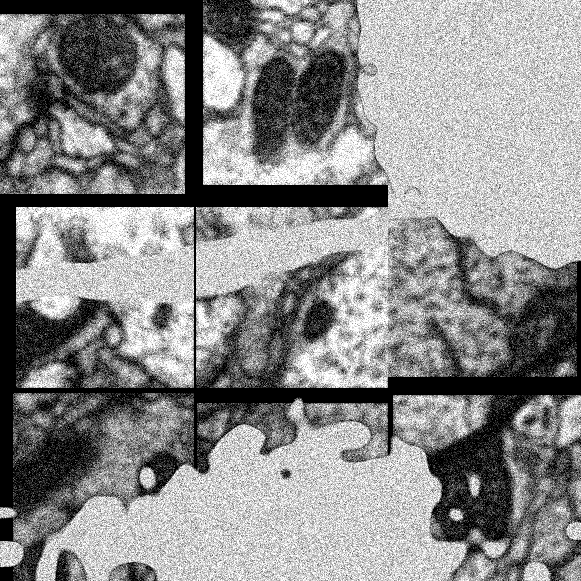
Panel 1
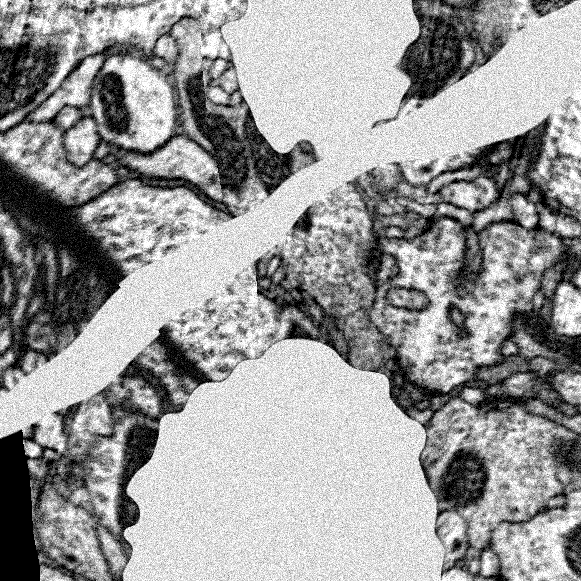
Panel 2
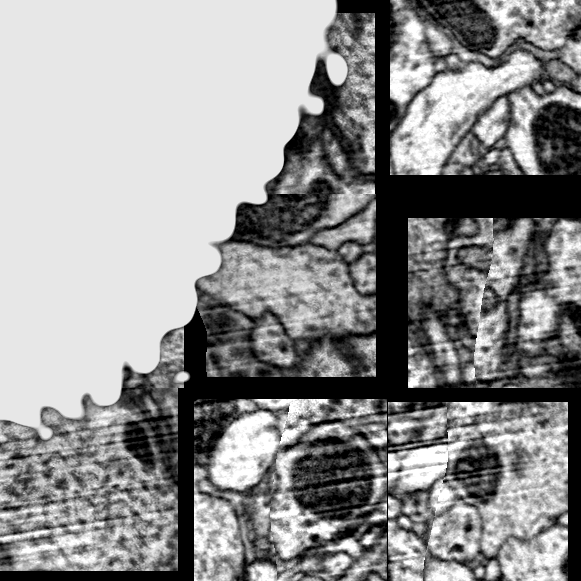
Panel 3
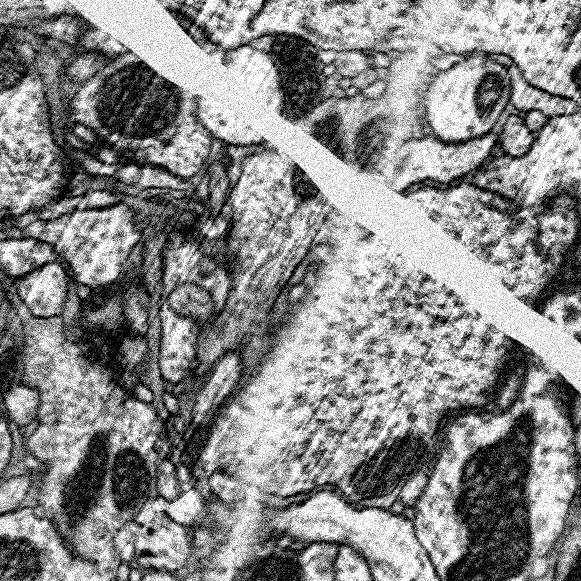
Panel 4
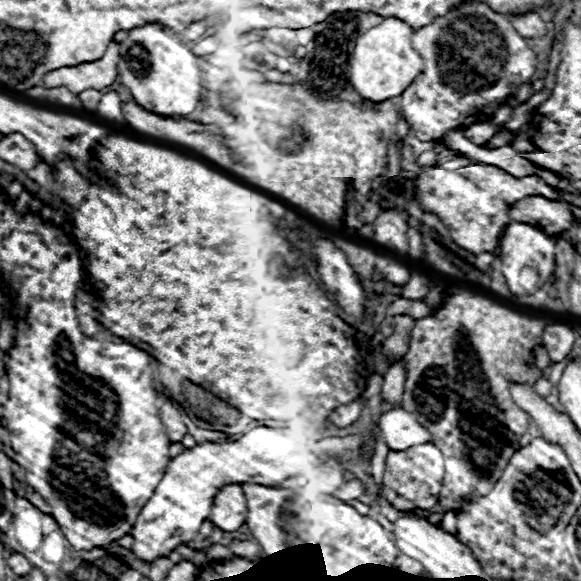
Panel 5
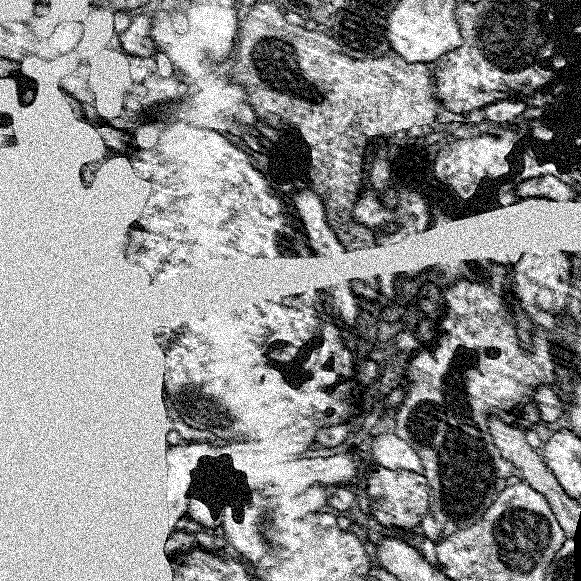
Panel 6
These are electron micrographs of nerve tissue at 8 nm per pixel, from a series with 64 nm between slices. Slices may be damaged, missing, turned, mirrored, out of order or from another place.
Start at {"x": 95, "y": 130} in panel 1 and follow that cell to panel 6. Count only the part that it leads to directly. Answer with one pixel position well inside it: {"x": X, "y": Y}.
{"x": 502, "y": 112}

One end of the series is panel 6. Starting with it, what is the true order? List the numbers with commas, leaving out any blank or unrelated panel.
6, 5, 4, 3, 2, 1

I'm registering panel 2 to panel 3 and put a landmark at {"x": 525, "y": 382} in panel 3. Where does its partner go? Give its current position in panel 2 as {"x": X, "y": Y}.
{"x": 475, "y": 382}

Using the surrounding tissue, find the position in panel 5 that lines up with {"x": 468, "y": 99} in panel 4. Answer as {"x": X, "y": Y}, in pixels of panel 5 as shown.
{"x": 161, "y": 78}

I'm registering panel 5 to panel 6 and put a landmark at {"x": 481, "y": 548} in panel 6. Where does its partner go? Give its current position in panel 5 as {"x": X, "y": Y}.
{"x": 503, "y": 519}

